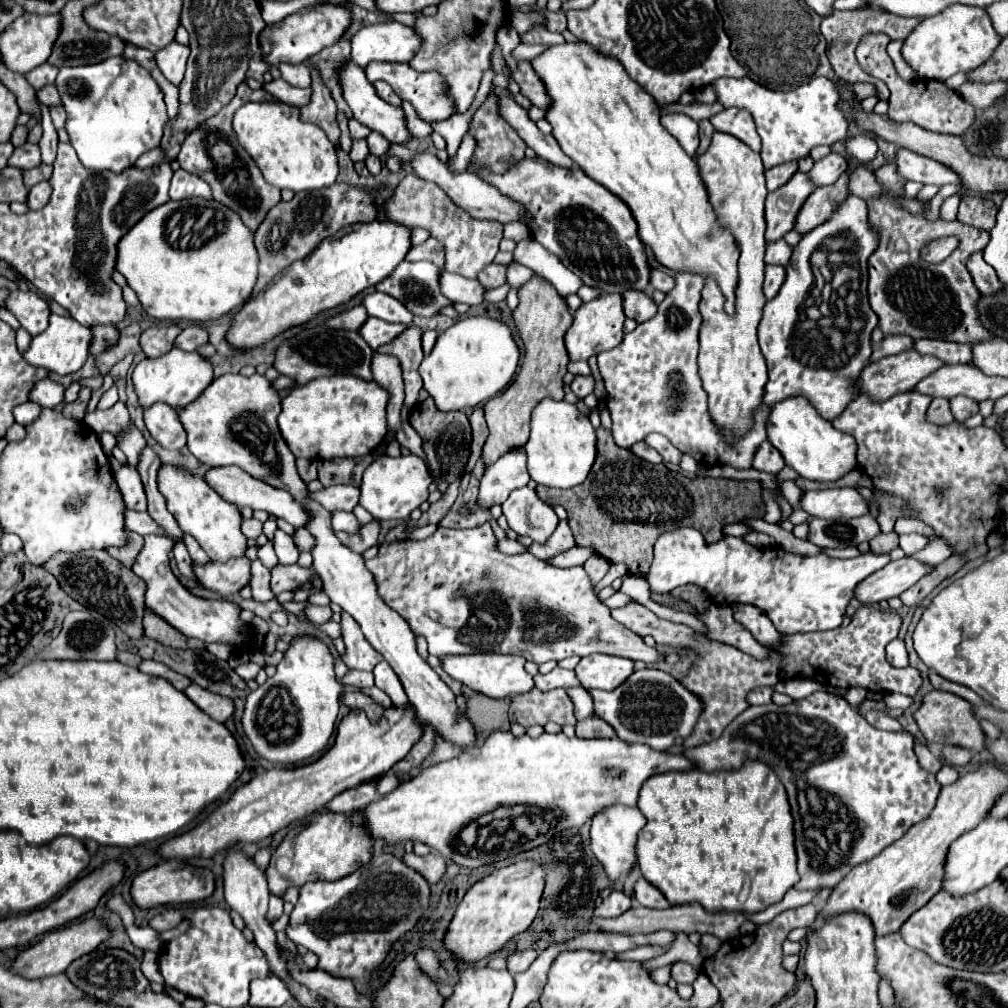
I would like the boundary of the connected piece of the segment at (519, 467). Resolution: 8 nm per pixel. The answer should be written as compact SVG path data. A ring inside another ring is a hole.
M518 448L516 452L508 452L508 456L496 460L492 468L486 468L476 504L490 510L494 504L502 504L512 490L522 488L528 482L530 476L526 470L526 456L522 448Z

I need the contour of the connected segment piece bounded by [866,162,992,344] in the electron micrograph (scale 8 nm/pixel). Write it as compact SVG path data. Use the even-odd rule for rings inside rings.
M886 162L884 166L874 170L878 184L882 186L882 194L868 198L868 214L870 224L880 232L880 248L870 256L870 306L878 314L878 326L884 336L906 334L912 338L938 338L962 344L974 344L980 340L992 338L992 334L982 328L980 320L976 320L976 296L980 294L966 270L966 260L974 252L986 248L990 234L986 230L978 230L960 222L946 222L942 218L930 222L926 218L928 202L920 202L924 208L920 214L910 214L902 202L904 196L904 180L898 176L896 164ZM956 236L960 246L946 258L942 264L928 264L920 258L920 248L928 244L932 238Z

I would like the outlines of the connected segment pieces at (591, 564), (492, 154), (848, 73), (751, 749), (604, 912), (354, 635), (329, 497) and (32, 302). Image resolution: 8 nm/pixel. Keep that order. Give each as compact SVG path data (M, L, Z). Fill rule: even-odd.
M594 554L594 556L590 556L590 558L586 560L584 568L586 568L586 572L592 576L592 580L594 580L594 582L600 582L600 580L604 578L604 574L607 574L609 571L610 564L608 564L602 556Z
M492 96L476 110L470 132L478 140L478 148L472 156L476 164L488 164L492 172L506 172L510 164L516 164L524 158L526 144L496 116L496 106L492 104Z
M870 6L858 8L858 10L844 10L844 12L834 10L830 16L826 16L822 20L822 34L824 34L826 42L828 42L826 54L828 54L828 60L832 64L834 76L838 76L838 78L842 78L846 82L868 82L870 84L872 76L868 76L856 64L856 56L854 56L854 50L856 50L856 44L860 42L860 36L864 36L868 32L884 32L892 40L904 40L906 36L910 36L914 32L914 28L920 22L922 22L920 18L904 18L904 16L888 14L888 12L882 12L882 10L872 10Z
M814 692L802 700L792 702L788 706L776 706L776 704L766 704L766 706L750 706L746 708L740 716L736 716L736 720L732 720L732 724L728 724L728 728L722 732L722 736L718 740L712 740L712 744L702 744L700 748L690 748L690 750L684 750L684 754L690 756L690 760L700 768L700 770L706 770L706 772L716 772L716 770L738 770L742 768L742 764L746 760L758 760L758 762L764 762L772 772L776 772L776 776L780 778L780 782L784 784L786 792L788 792L788 800L790 800L790 806L792 806L792 816L794 816L794 832L796 832L796 854L798 854L798 874L800 874L800 880L794 884L796 890L812 890L812 888L834 888L856 864L860 862L866 862L874 856L878 856L880 850L884 850L886 846L890 846L892 842L896 842L898 838L902 838L902 834L914 826L916 822L924 820L930 816L932 808L936 806L936 798L940 794L940 784L936 782L934 774L926 772L918 760L916 760L916 754L914 754L914 738L912 734L908 732L884 732L884 730L878 730L874 726L870 726L862 714L854 712L846 700L842 700L840 696L836 694L830 694L830 692ZM808 788L814 788L818 794L818 798L810 796L808 792L808 802L810 802L810 812L802 812L800 810L800 804L798 804L798 790L808 790Z
M612 890L608 898L602 900L602 904L594 910L594 914L604 916L604 918L614 918L624 914L626 910L632 908L632 898L626 896L622 890Z
M342 612L340 620L342 638L346 644L346 652L342 654L342 662L350 670L366 670L372 672L378 662L382 662L382 656L378 652L372 652L368 640L364 640L364 634L360 632L360 626L356 620L352 620L346 612Z
M328 486L318 492L308 492L306 498L316 500L320 506L324 506L330 512L334 512L334 510L352 512L354 506L358 504L360 490L354 486Z
M12 290L4 300L4 308L16 316L20 326L28 330L30 336L36 336L48 328L50 308L38 294L30 290Z

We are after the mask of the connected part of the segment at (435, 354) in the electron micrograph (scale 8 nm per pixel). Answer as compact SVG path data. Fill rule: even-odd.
M464 318L438 336L434 350L420 364L420 376L424 380L424 390L432 396L438 410L442 410L442 412L466 410L466 408L474 408L480 402L490 400L492 396L502 392L516 372L518 358L520 358L518 346L506 324L492 320L492 318Z

